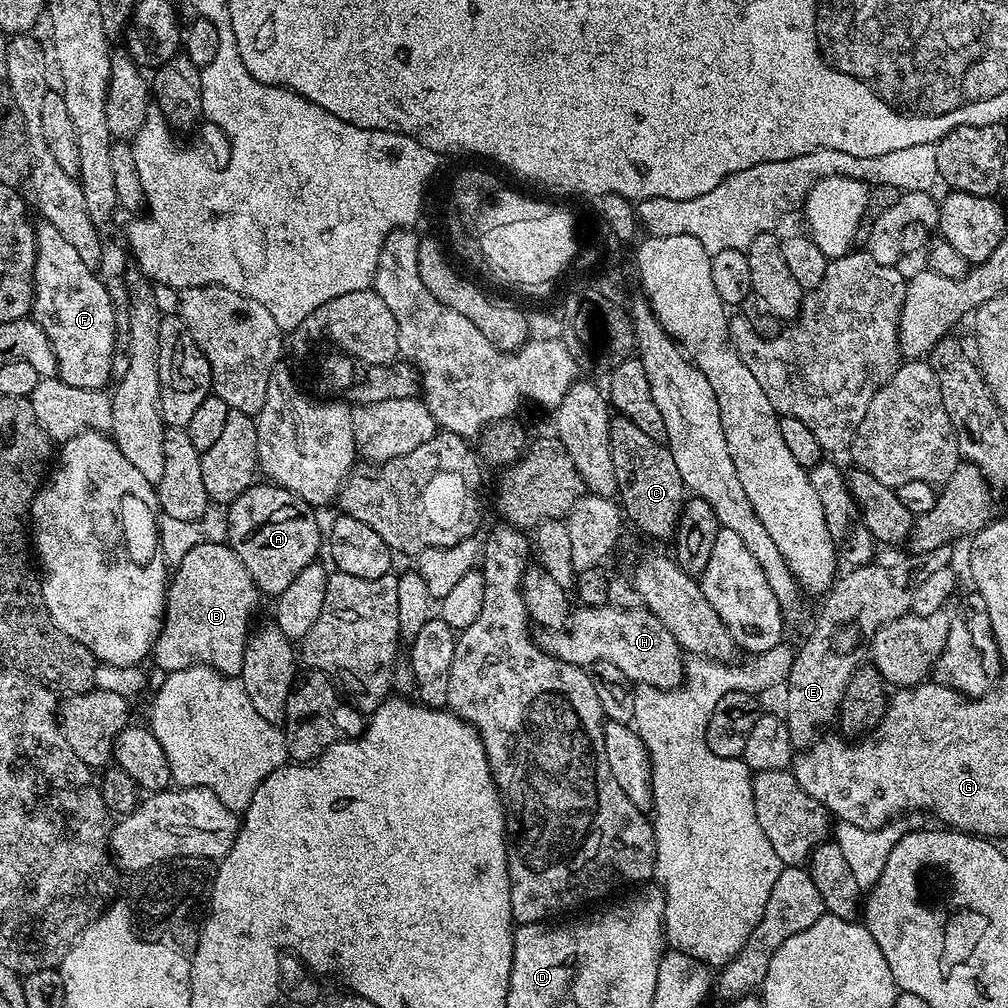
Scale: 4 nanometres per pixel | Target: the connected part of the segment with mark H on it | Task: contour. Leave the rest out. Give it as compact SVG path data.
M611 604L602 605L600 608L580 606L567 618L566 626L559 630L544 630L538 636L539 647L557 656L562 662L570 662L581 666L593 666L600 660L613 663L624 675L625 681L636 686L649 688L669 689L683 685L685 681L685 653L680 643L666 630L664 623L647 608L613 608Z

